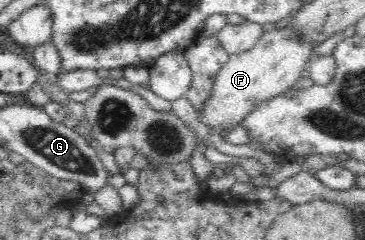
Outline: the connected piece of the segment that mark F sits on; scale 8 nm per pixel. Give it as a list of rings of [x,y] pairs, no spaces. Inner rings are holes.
[[[289,26],[264,30],[263,36],[252,49],[230,56],[219,69],[210,97],[199,115],[200,121],[218,132],[222,129],[232,131],[234,127],[240,126],[242,119],[258,109],[258,105],[286,93],[302,78],[301,73],[306,69],[314,47],[316,45],[305,43],[299,33]]]

